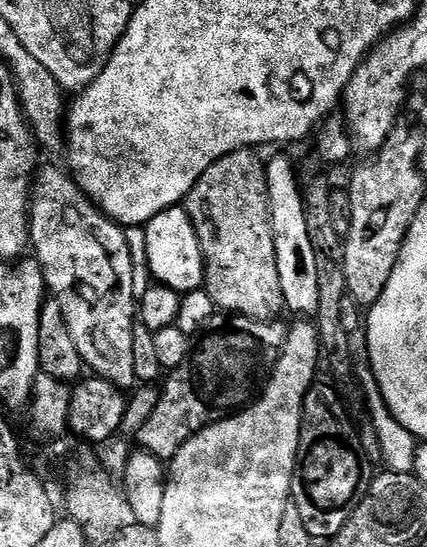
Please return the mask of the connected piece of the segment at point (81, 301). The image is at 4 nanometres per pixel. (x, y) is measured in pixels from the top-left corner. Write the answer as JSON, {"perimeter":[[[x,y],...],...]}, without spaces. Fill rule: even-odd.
{"perimeter":[[[43,164],[30,188],[30,248],[40,263],[47,291],[66,314],[70,338],[78,345],[85,369],[118,389],[135,389],[132,328],[138,323],[138,288],[136,292],[127,231],[80,191],[67,167]]]}

